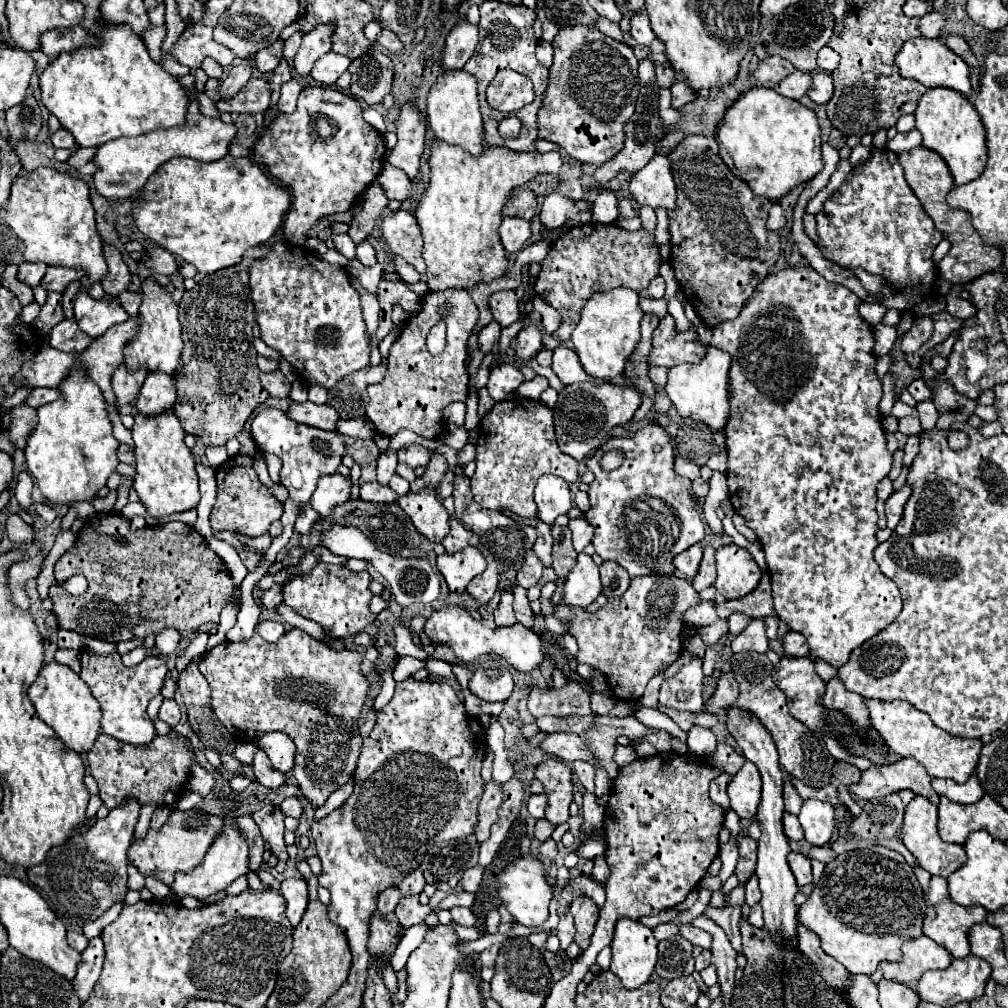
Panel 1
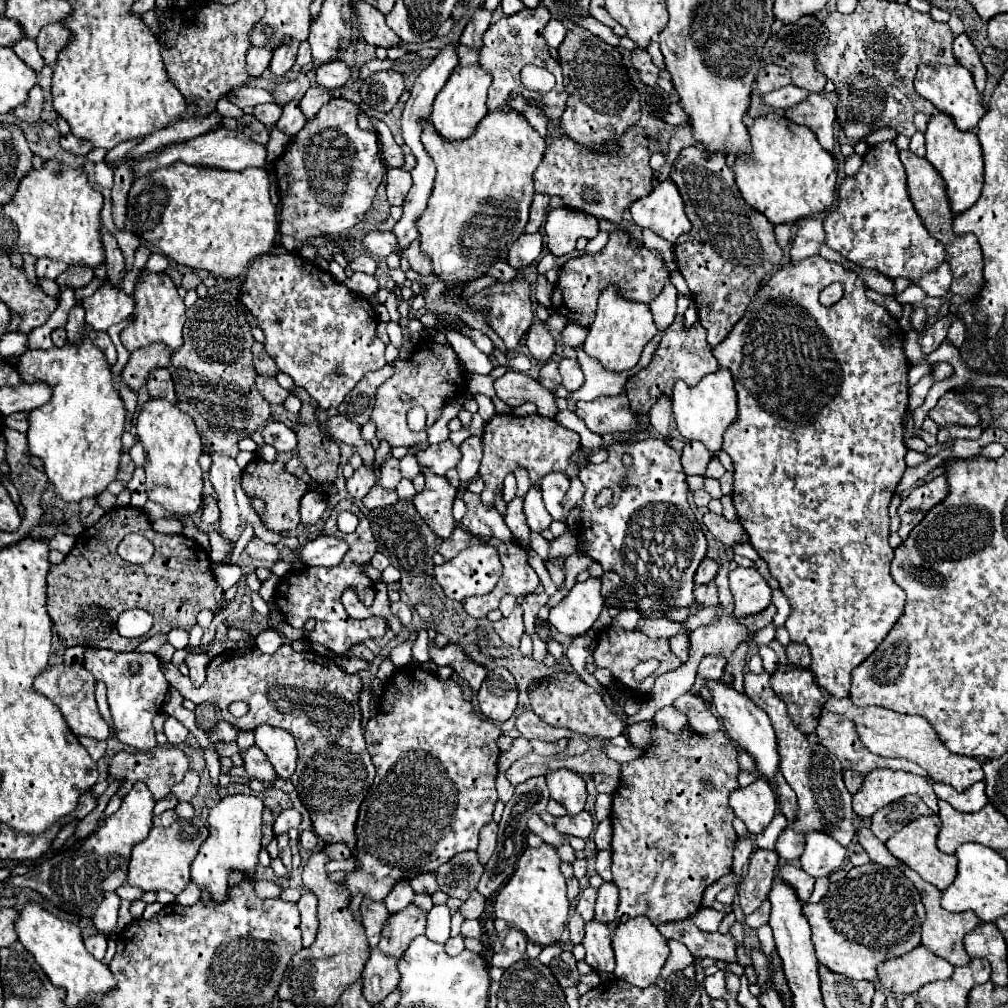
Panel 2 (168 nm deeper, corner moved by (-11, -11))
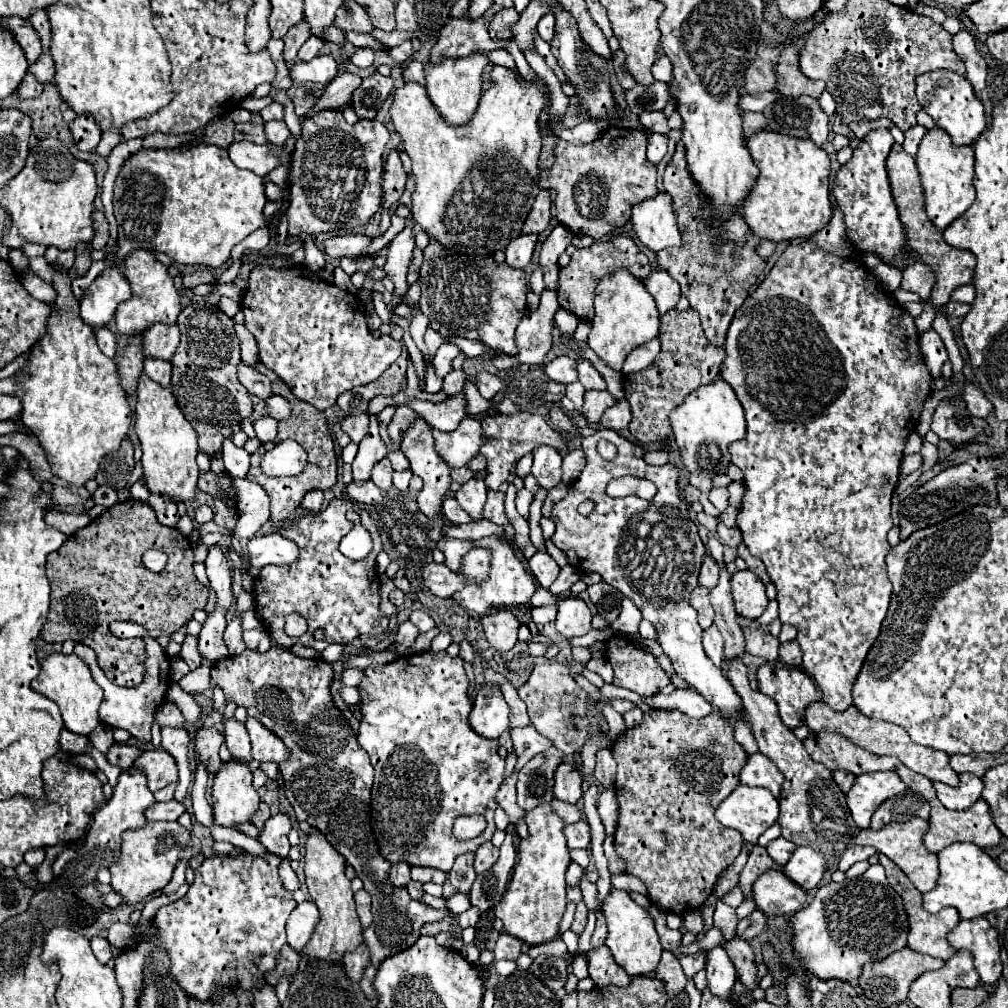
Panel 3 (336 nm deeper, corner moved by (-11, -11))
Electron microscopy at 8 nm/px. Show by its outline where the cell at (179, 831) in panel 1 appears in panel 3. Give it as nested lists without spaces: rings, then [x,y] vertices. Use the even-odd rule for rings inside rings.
[[[157,821],[147,823],[143,829],[133,829],[123,833],[121,857],[111,865],[111,885],[117,893],[123,895],[125,903],[137,905],[143,897],[151,895],[157,889],[163,889],[173,875],[173,869],[179,861],[179,853],[191,843],[191,831],[177,821]]]

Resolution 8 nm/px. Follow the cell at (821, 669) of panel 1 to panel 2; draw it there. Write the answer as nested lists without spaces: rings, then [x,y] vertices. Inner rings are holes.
[[[829,697],[823,705],[825,711],[831,713],[839,713],[845,715],[847,719],[851,719],[857,727],[857,735],[863,741],[863,745],[881,757],[903,757],[909,759],[917,765],[921,765],[933,781],[943,781],[951,787],[955,787],[957,791],[965,791],[967,787],[971,787],[977,781],[983,781],[983,771],[981,765],[971,759],[971,757],[961,757],[955,753],[949,753],[947,747],[943,747],[943,743],[939,743],[939,737],[935,735],[933,727],[929,727],[927,719],[923,717],[909,717],[909,715],[899,715],[893,711],[887,711],[883,707],[865,707],[859,709],[851,703],[849,697],[845,699],[835,699]]]

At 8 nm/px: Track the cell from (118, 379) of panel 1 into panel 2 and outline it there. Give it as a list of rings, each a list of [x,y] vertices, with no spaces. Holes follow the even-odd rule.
[[[151,343],[149,347],[133,351],[127,367],[123,369],[123,381],[133,391],[137,391],[141,385],[147,383],[147,375],[151,369],[169,365],[169,357],[171,357],[171,349],[163,343]]]

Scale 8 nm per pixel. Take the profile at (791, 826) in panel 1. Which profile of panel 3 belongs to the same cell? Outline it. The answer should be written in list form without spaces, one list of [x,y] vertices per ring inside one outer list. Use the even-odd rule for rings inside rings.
[[[779,837],[779,839],[775,839],[775,841],[771,841],[771,843],[769,843],[767,851],[769,851],[769,855],[771,855],[771,859],[773,859],[775,863],[785,865],[785,863],[787,863],[787,859],[793,855],[795,845],[793,845],[791,841],[787,841],[787,839]]]

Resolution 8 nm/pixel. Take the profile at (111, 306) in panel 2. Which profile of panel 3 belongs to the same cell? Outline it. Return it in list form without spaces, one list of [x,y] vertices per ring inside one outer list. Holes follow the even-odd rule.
[[[103,269],[81,299],[81,319],[91,327],[105,327],[115,317],[117,305],[131,295],[129,283],[117,269]]]

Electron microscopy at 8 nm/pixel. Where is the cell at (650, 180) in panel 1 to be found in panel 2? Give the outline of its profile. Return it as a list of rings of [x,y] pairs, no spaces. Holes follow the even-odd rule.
[[[671,179],[659,183],[651,195],[637,199],[629,211],[637,227],[649,227],[671,243],[675,243],[679,235],[691,231],[691,223],[683,209],[683,199]]]

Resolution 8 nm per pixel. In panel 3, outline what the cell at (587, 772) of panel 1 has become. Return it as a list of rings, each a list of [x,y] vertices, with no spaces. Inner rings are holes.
[[[601,749],[597,753],[597,765],[595,765],[595,779],[603,787],[611,787],[615,783],[615,759],[609,749]]]

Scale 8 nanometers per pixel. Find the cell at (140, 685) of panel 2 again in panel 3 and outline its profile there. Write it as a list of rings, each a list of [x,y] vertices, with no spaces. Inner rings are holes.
[[[111,623],[109,625],[111,633],[115,637],[143,637],[145,639],[145,651],[147,651],[147,659],[145,659],[145,675],[143,675],[143,681],[135,687],[119,687],[115,683],[111,683],[105,675],[105,671],[97,665],[97,657],[95,657],[95,651],[83,643],[75,645],[75,655],[79,659],[83,659],[91,673],[93,673],[93,679],[95,683],[105,691],[105,699],[101,703],[101,709],[99,709],[99,717],[103,723],[107,723],[109,727],[121,727],[125,731],[129,731],[137,741],[141,743],[149,743],[151,741],[151,725],[153,725],[153,713],[155,709],[165,701],[165,695],[167,695],[167,689],[171,685],[171,677],[169,677],[169,657],[165,655],[165,651],[161,649],[161,645],[149,637],[145,633],[145,627],[139,625],[139,623]]]

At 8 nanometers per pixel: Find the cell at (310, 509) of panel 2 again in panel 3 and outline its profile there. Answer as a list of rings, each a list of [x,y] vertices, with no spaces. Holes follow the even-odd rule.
[[[309,491],[309,493],[303,497],[301,505],[303,505],[303,509],[317,513],[317,511],[321,509],[321,505],[323,505],[323,491]]]

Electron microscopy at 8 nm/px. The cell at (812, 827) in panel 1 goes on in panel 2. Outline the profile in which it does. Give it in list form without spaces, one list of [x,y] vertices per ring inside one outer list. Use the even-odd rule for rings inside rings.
[[[811,833],[805,837],[805,851],[801,855],[801,869],[811,877],[827,877],[835,873],[847,857],[847,849],[831,839],[827,833]]]

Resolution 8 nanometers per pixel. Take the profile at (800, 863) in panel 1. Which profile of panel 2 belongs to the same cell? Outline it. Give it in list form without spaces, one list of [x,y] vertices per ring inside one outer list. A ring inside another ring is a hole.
[[[781,865],[777,871],[777,877],[787,883],[789,887],[795,889],[797,899],[805,905],[813,893],[813,883],[815,879],[811,875],[807,875],[805,871],[801,871],[801,867],[793,867],[793,865]]]

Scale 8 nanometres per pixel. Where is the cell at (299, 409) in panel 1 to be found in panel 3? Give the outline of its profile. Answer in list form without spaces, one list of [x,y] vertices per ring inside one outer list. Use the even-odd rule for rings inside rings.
[[[365,413],[345,417],[341,423],[341,429],[351,437],[353,443],[361,443],[361,439],[367,435],[367,427],[369,427],[369,417]]]

